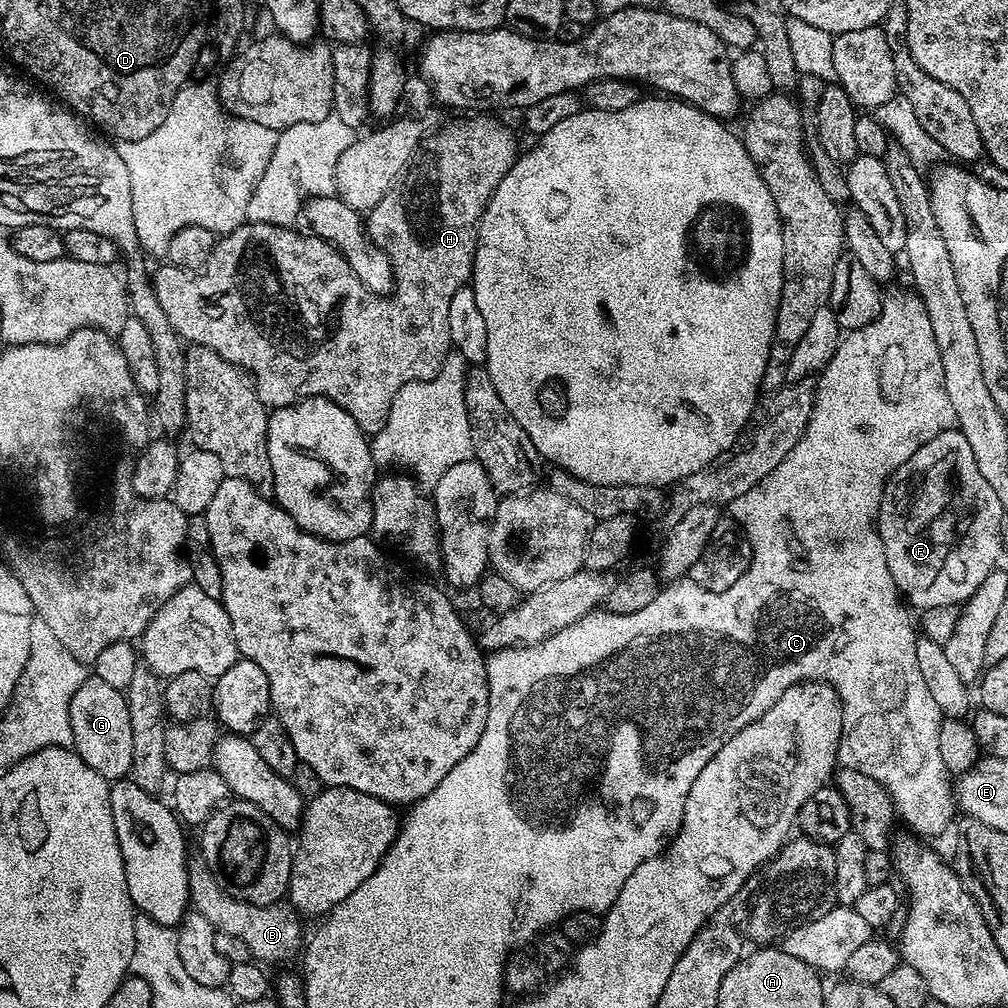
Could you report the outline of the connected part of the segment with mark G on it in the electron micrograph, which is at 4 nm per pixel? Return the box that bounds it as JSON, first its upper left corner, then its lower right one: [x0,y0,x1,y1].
[70,674,133,782]

